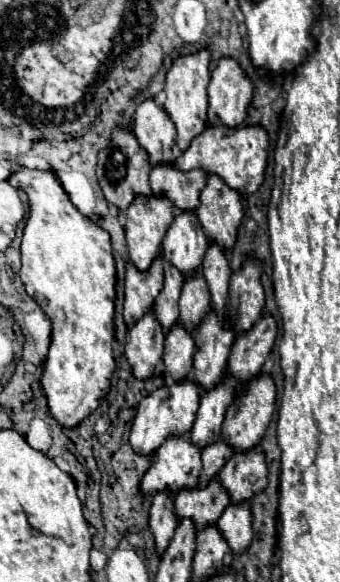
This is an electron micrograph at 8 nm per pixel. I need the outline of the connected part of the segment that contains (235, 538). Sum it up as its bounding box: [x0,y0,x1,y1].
[219,502,253,554]

